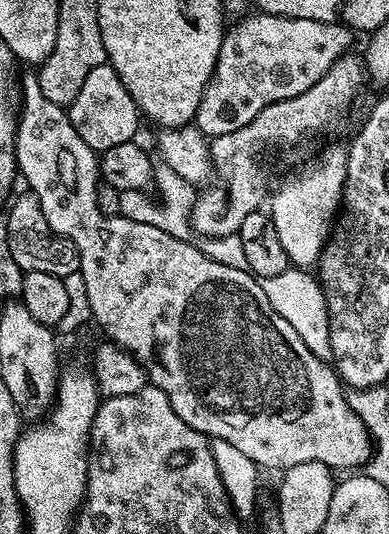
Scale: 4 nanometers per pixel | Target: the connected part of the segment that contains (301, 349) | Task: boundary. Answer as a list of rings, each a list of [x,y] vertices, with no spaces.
[[[35,75],[25,78],[24,101],[18,104],[16,166],[22,180],[28,183],[25,184],[27,191],[32,192],[38,198],[38,202],[42,206],[42,214],[46,214],[46,222],[50,222],[50,230],[54,230],[54,234],[66,238],[80,252],[80,273],[83,281],[86,282],[86,293],[94,324],[97,324],[108,335],[105,337],[111,343],[129,352],[144,367],[147,383],[153,388],[162,390],[162,394],[166,394],[166,398],[170,398],[170,406],[174,406],[174,414],[178,414],[178,418],[182,418],[182,422],[186,422],[186,426],[198,430],[212,440],[230,442],[230,446],[242,450],[242,454],[246,454],[246,458],[250,458],[264,470],[267,468],[277,468],[277,470],[293,468],[302,462],[322,462],[333,470],[339,470],[339,468],[356,470],[371,459],[373,441],[370,439],[368,427],[362,423],[360,416],[352,409],[340,377],[321,357],[314,355],[310,346],[306,346],[306,342],[298,334],[298,330],[294,330],[294,326],[290,326],[287,318],[278,314],[270,306],[264,293],[263,283],[257,277],[245,269],[214,262],[214,258],[210,258],[204,253],[203,247],[196,245],[195,248],[192,242],[179,240],[164,228],[131,220],[122,215],[107,216],[102,214],[102,210],[98,210],[96,205],[97,153],[93,152],[90,146],[86,146],[86,142],[82,142],[82,138],[78,138],[78,130],[74,130],[67,111],[61,105],[50,102],[50,98],[46,98],[42,94],[40,81]]]

